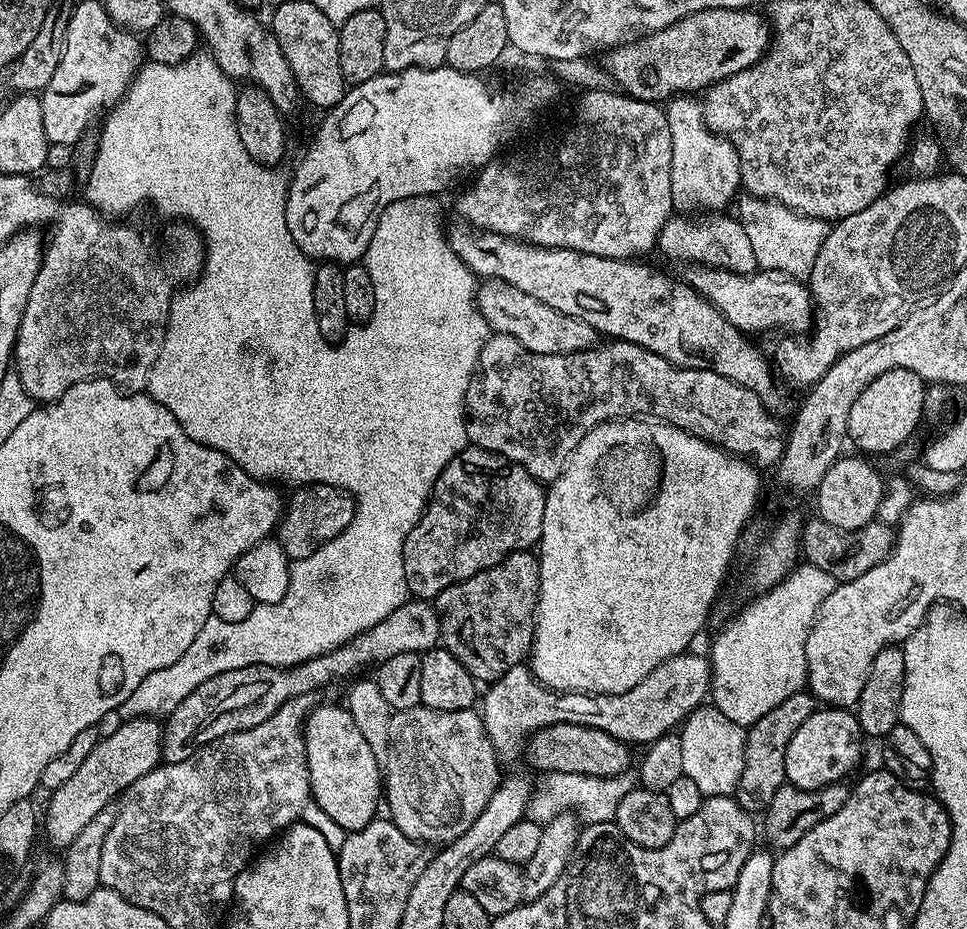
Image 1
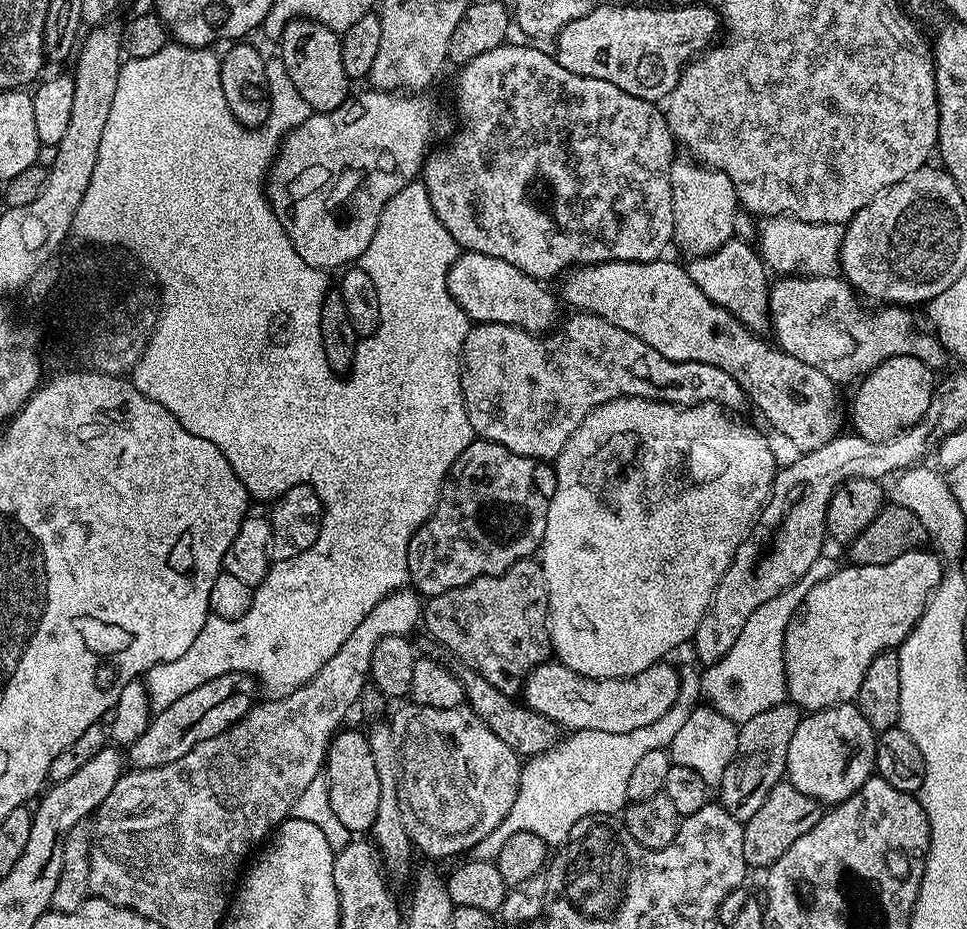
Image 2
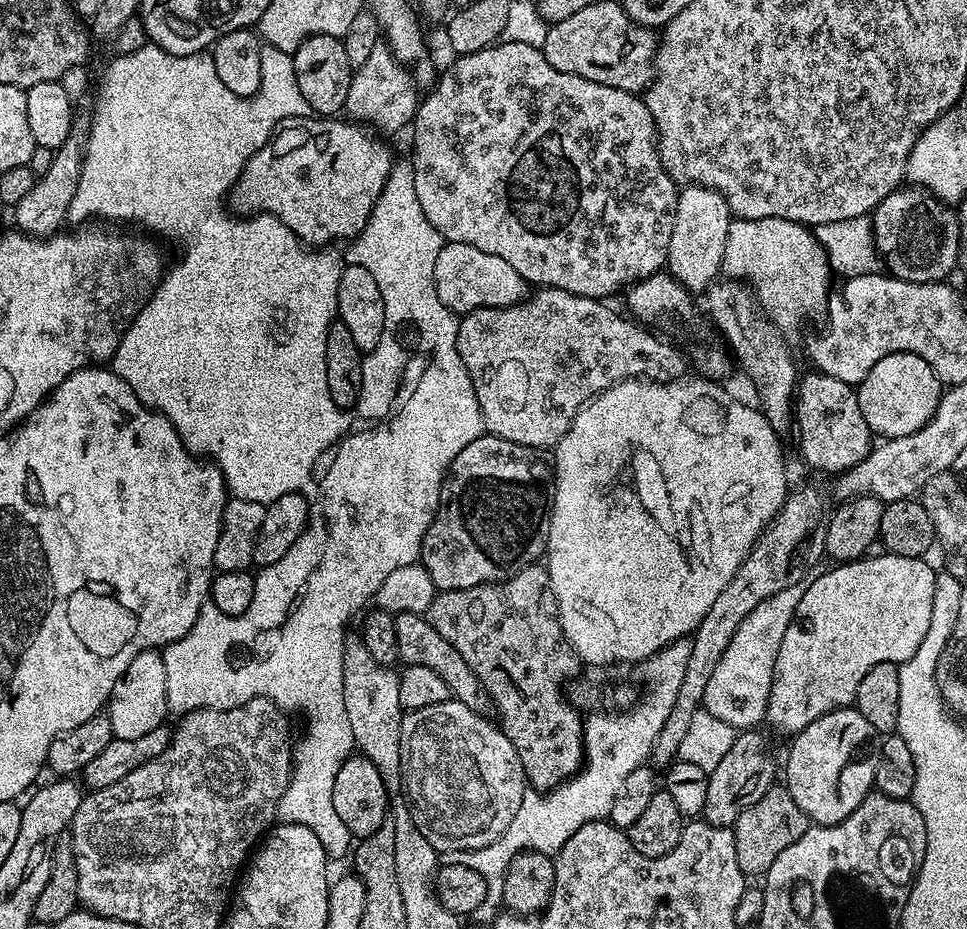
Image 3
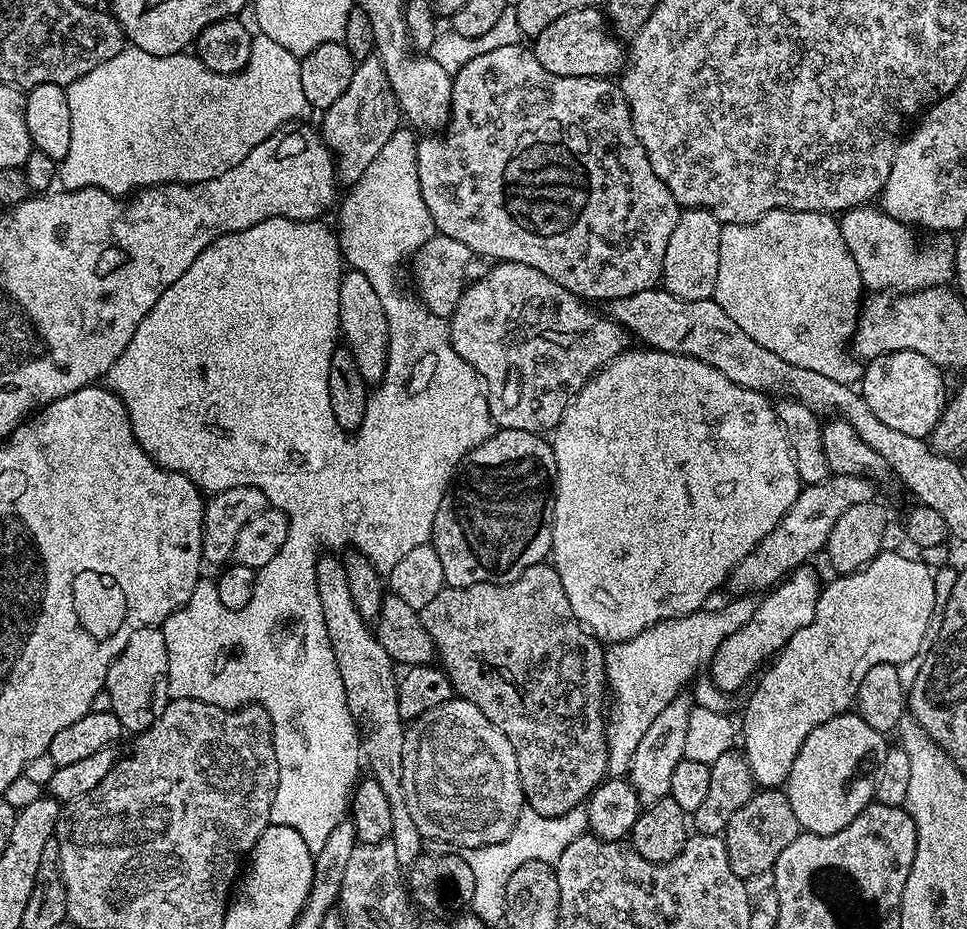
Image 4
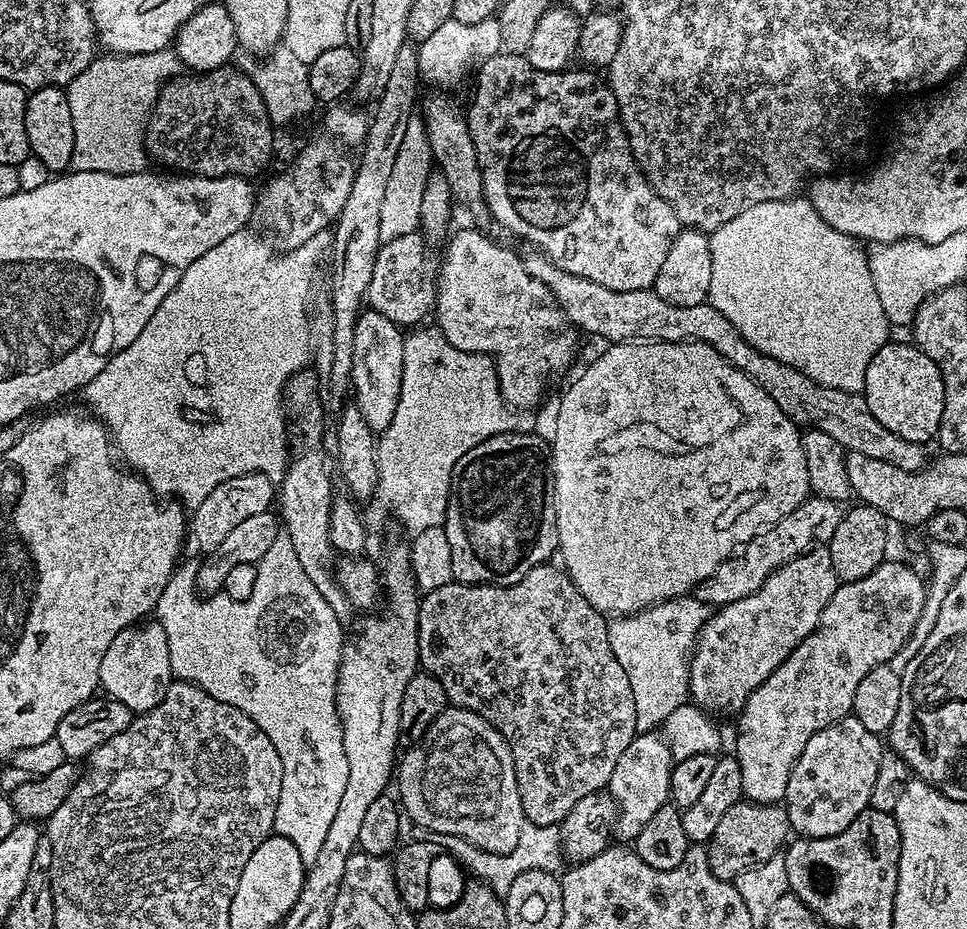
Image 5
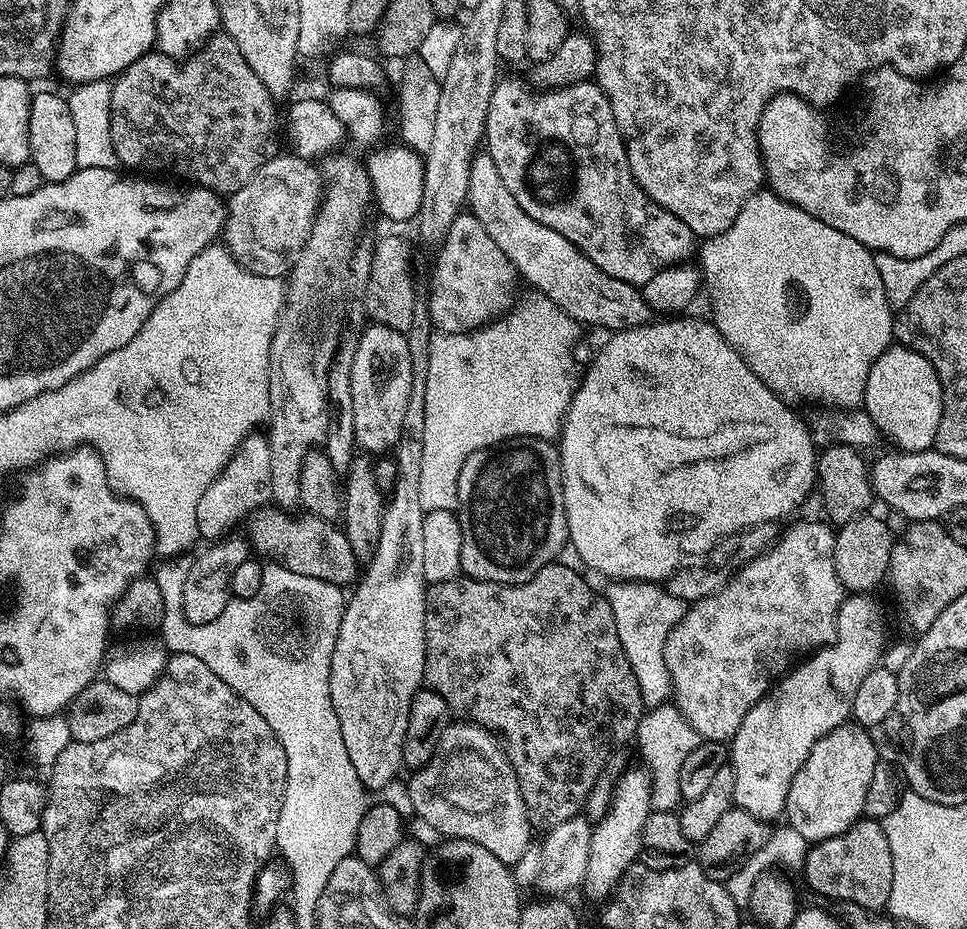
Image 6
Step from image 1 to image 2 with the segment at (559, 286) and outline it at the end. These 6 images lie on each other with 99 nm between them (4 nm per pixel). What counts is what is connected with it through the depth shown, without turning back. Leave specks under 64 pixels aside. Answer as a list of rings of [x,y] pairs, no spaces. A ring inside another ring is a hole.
[[[669,258],[651,260],[650,262],[626,262],[625,260],[607,260],[604,264],[585,264],[571,269],[563,277],[564,300],[569,309],[577,312],[593,312],[606,322],[614,322],[626,334],[634,334],[650,350],[658,350],[662,358],[674,362],[702,362],[706,366],[718,366],[726,370],[734,382],[744,391],[749,401],[756,403],[758,411],[772,428],[777,428],[797,449],[797,453],[813,452],[841,435],[843,424],[846,424],[846,412],[840,409],[840,396],[836,393],[837,381],[830,379],[822,370],[809,366],[807,362],[798,362],[786,354],[775,343],[766,344],[757,333],[749,331],[739,324],[725,308],[720,308],[690,278],[683,263],[675,264]]]

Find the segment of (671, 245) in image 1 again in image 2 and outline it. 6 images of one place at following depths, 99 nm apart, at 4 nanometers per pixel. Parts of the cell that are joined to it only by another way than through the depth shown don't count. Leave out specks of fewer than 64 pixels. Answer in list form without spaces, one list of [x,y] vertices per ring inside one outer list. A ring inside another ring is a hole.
[[[733,238],[722,246],[718,246],[718,250],[714,250],[710,254],[691,257],[687,261],[686,267],[690,278],[694,278],[694,286],[698,286],[702,290],[702,294],[706,294],[706,298],[710,298],[710,302],[714,302],[720,308],[725,308],[739,324],[743,324],[749,331],[764,334],[770,328],[768,318],[768,290],[770,287],[768,276],[770,277],[770,272],[764,259],[760,257],[759,251],[753,245],[751,248],[748,243],[747,239]]]

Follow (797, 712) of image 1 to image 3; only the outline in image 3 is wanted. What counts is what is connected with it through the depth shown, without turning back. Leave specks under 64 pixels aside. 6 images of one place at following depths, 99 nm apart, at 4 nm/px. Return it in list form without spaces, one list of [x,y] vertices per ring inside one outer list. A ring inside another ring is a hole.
[[[760,730],[741,731],[722,762],[718,762],[718,766],[714,766],[714,770],[708,774],[706,806],[702,819],[719,828],[731,828],[742,810],[754,806],[754,802],[758,802],[766,790],[774,787],[777,783],[776,776],[778,780],[778,764],[776,768],[776,760],[772,757],[772,748],[768,745],[767,738]]]

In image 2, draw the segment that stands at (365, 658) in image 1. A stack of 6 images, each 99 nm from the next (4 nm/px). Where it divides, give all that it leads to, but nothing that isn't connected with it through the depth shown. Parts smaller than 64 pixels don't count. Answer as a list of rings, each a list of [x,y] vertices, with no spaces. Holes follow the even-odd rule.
[[[245,672],[222,674],[194,690],[182,694],[174,706],[155,713],[151,717],[145,732],[133,744],[127,745],[126,760],[133,769],[161,768],[178,758],[186,758],[198,742],[212,738],[236,724],[257,703],[256,688],[258,684]]]

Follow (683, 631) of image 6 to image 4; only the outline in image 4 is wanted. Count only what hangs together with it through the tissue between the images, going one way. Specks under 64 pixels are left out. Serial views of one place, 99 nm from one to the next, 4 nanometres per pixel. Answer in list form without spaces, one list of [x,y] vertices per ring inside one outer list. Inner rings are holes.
[[[812,566],[795,568],[789,576],[784,577],[757,603],[751,618],[716,647],[716,651],[710,657],[710,665],[712,664],[710,679],[723,692],[729,694],[735,694],[748,679],[751,681],[776,653],[781,652],[786,642],[790,642],[790,638],[798,634],[798,630],[814,622],[814,610],[820,597],[821,587],[822,580],[816,577]]]

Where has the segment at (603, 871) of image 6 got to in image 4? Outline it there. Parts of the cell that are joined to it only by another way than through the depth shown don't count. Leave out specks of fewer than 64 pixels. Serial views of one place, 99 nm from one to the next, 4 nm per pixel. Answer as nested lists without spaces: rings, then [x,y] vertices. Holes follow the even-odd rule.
[[[681,694],[665,706],[658,718],[650,722],[646,734],[638,741],[638,747],[634,749],[634,758],[628,767],[627,779],[634,786],[641,805],[647,806],[658,802],[662,797],[668,795],[670,790],[670,777],[674,775],[674,766],[684,759],[686,750],[686,729],[690,723],[690,714],[694,707],[694,700],[691,695]]]

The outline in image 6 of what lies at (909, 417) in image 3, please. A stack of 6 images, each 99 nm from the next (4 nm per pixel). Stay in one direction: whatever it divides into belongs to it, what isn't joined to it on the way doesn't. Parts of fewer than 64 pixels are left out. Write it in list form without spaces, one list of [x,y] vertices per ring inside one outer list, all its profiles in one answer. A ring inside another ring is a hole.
[[[890,346],[874,362],[870,370],[870,378],[866,378],[863,411],[870,414],[874,426],[886,441],[893,440],[895,447],[901,452],[927,452],[936,443],[938,426],[942,418],[944,391],[940,379],[936,377],[934,366],[922,354],[907,346]]]

